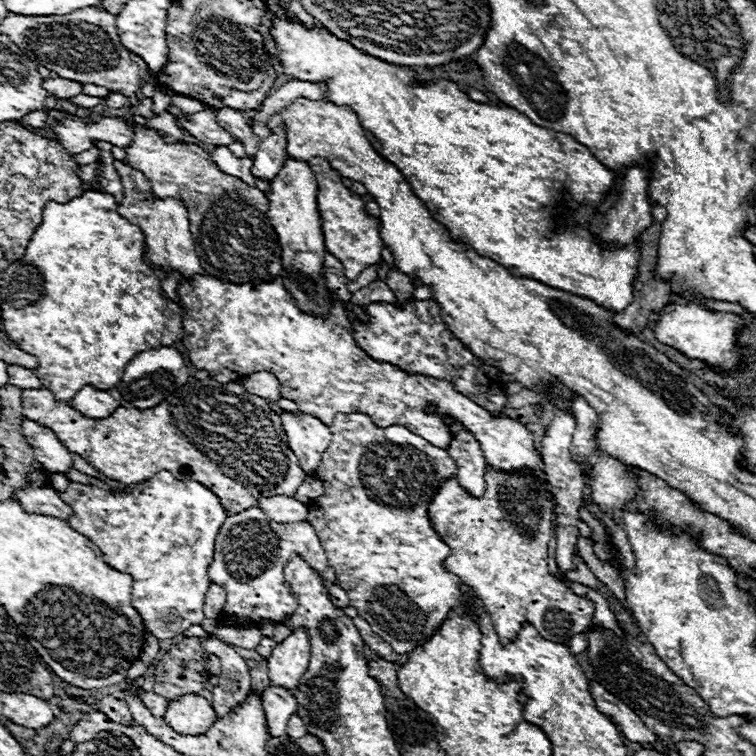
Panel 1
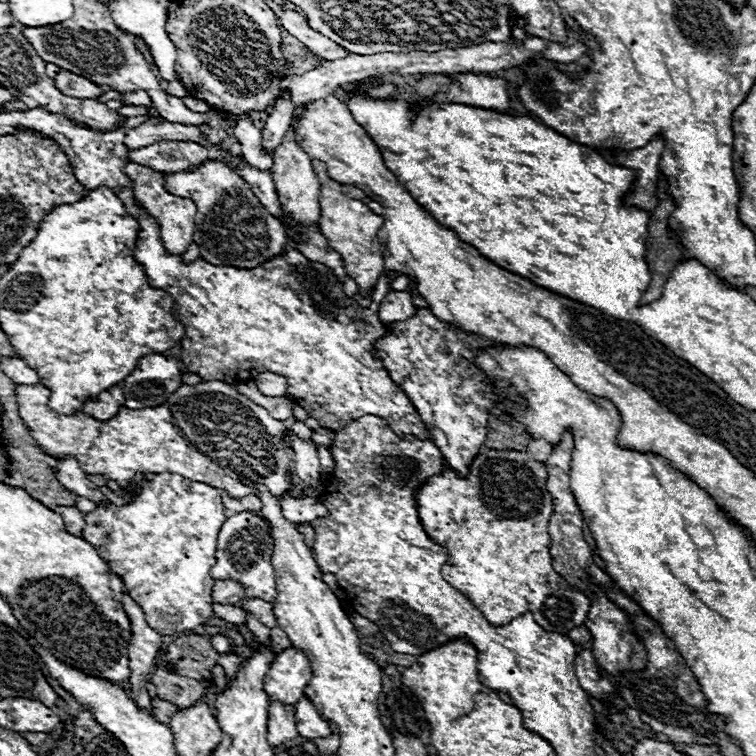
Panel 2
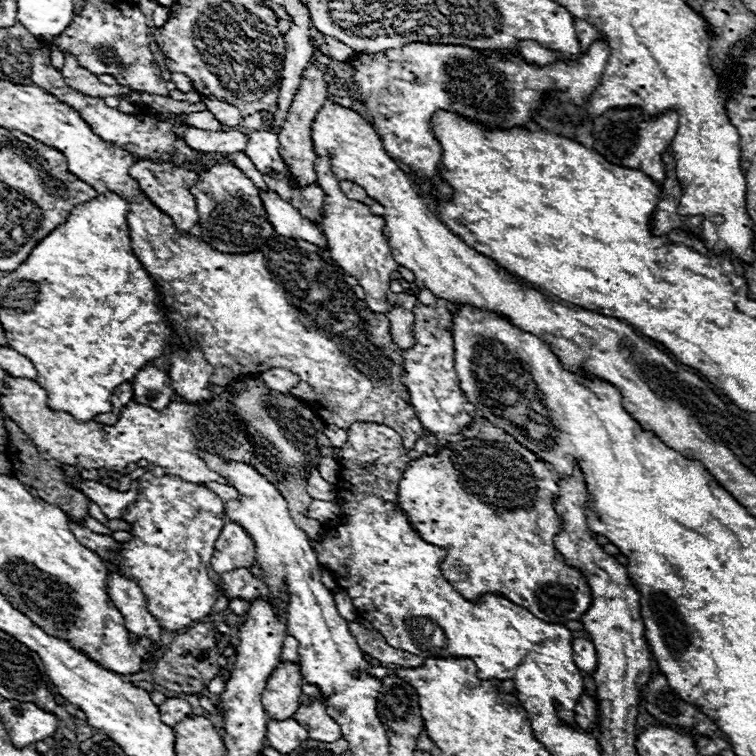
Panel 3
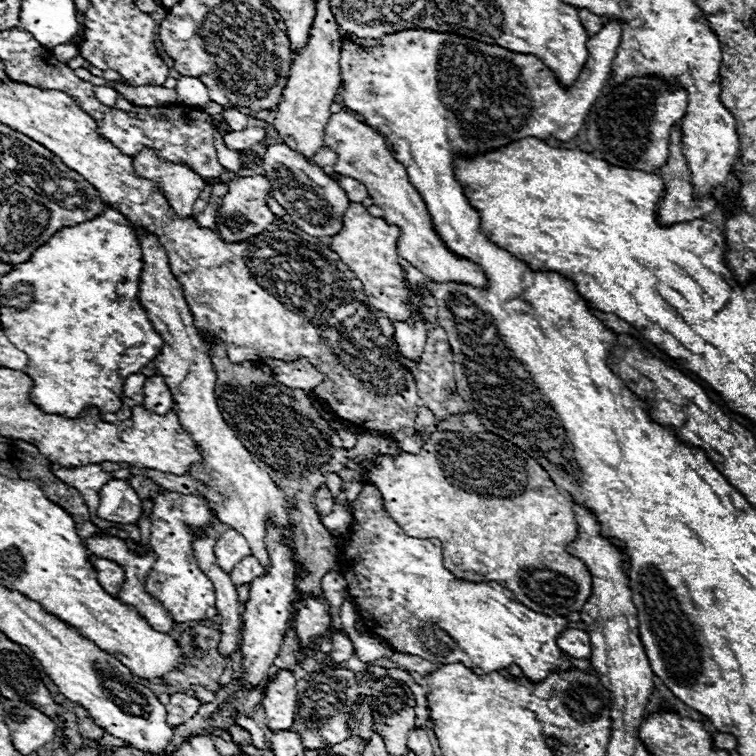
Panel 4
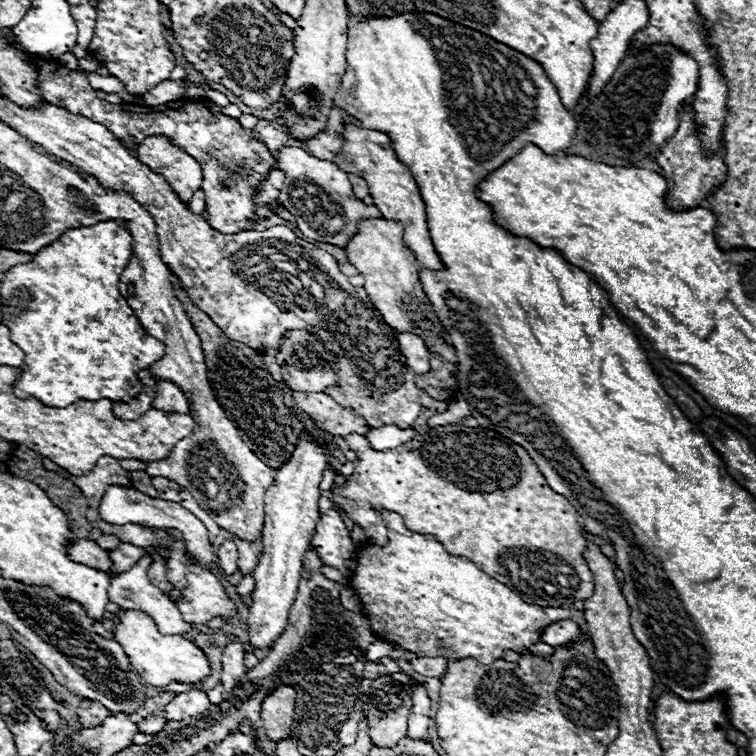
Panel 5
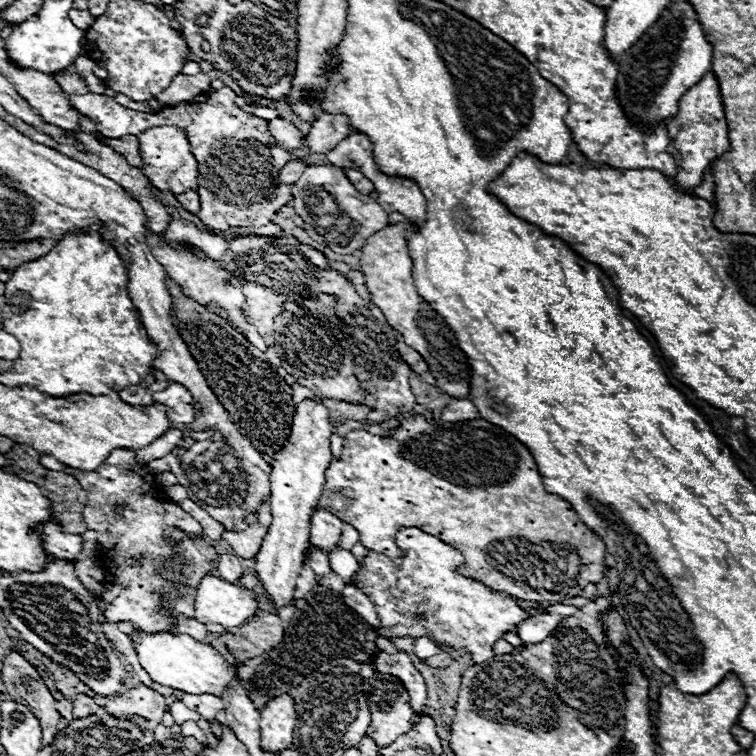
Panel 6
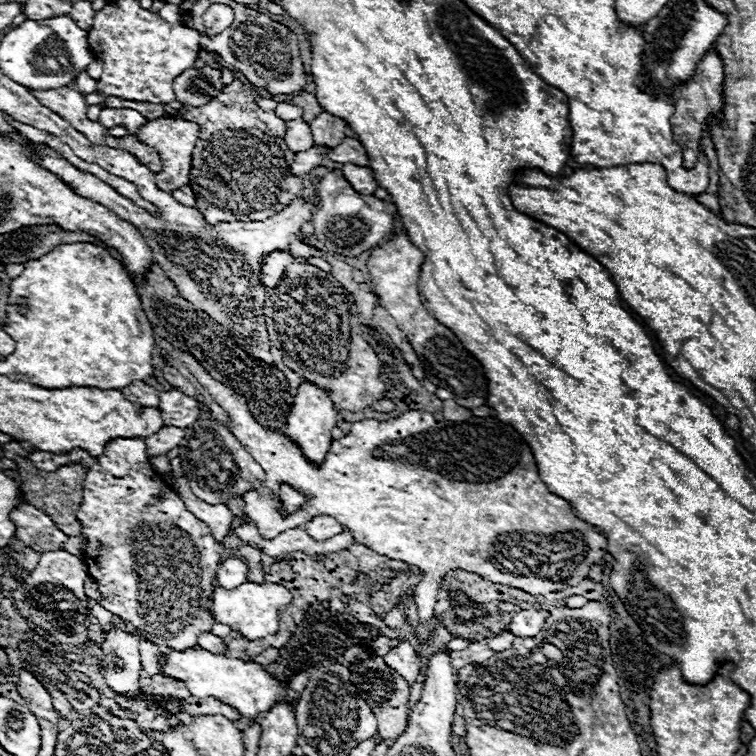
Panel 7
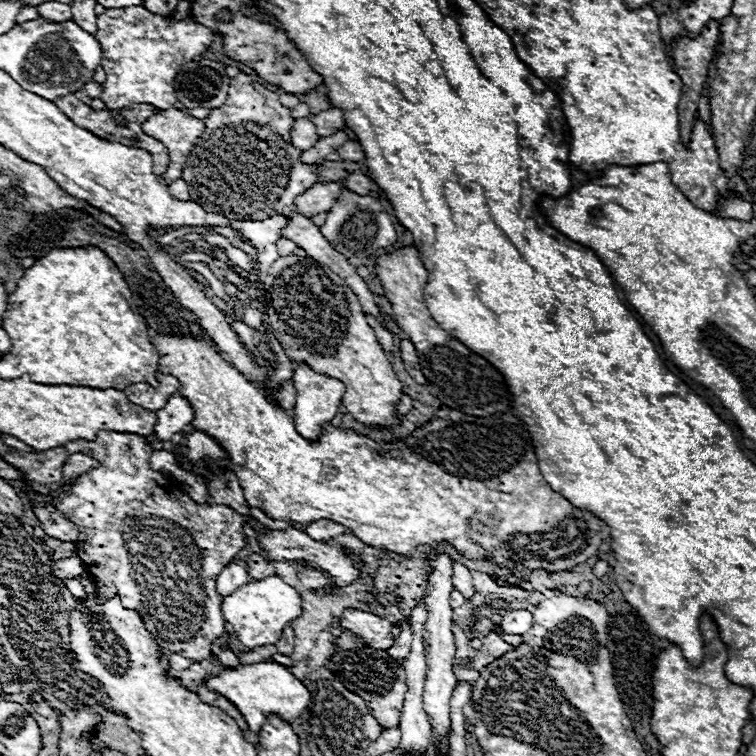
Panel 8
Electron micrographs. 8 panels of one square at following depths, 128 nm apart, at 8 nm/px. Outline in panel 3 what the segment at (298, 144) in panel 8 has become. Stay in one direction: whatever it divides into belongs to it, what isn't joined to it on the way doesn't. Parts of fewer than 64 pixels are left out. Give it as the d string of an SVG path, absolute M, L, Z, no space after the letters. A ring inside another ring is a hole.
M184 124L184 126L176 126L174 132L176 136L180 136L180 140L190 144L190 148L202 150L202 152L234 154L234 152L242 152L248 142L248 136L238 130L210 132L210 130L200 130L200 128Z

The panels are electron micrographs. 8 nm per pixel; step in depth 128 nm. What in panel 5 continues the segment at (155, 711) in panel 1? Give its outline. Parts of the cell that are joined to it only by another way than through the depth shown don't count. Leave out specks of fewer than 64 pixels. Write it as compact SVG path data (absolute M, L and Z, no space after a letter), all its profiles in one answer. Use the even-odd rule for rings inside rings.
M186 692L186 694L176 694L176 698L164 708L164 716L166 720L186 720L192 716L202 714L204 710L208 710L210 700L206 696L206 692Z

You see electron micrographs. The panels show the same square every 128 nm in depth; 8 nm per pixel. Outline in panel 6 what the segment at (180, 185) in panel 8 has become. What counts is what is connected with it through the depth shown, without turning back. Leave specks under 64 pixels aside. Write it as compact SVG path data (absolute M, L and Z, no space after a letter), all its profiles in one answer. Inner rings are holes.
M188 190L188 192L182 192L176 196L176 200L180 204L184 204L184 208L192 214L196 214L200 210L200 202L198 202L198 192L196 190Z

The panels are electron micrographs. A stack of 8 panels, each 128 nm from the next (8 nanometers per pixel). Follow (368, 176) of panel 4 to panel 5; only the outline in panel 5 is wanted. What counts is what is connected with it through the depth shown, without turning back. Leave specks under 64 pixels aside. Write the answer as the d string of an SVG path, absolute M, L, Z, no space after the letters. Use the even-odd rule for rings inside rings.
M344 122L344 144L340 156L344 160L334 160L338 168L344 168L348 174L356 174L366 180L370 188L370 196L374 198L374 204L380 206L382 218L384 220L396 220L402 222L404 226L404 246L416 254L416 262L420 270L444 270L444 262L440 260L428 226L426 226L426 210L424 210L424 200L418 192L418 186L410 174L410 170L396 158L390 138L384 132L376 130L364 130L352 122Z

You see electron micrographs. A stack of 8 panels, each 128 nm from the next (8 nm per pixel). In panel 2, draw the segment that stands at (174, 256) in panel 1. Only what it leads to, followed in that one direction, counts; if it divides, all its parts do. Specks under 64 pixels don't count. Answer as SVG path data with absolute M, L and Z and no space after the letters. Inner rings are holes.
M128 162L124 166L124 174L134 182L134 198L136 204L140 204L148 214L152 214L154 220L158 220L160 224L160 238L164 244L164 250L168 254L184 254L188 250L188 246L192 244L192 234L194 234L194 216L196 216L196 206L192 200L188 198L180 198L174 194L168 194L164 190L164 178L160 172Z

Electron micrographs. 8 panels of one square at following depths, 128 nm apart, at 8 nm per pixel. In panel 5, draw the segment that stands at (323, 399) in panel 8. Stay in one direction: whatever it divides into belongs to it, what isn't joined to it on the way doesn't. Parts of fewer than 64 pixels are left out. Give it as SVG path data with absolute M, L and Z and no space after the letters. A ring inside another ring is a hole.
M300 438L292 458L276 472L274 486L264 496L264 530L262 530L262 554L260 564L254 570L256 588L252 592L252 604L248 608L248 642L256 650L272 648L272 644L284 632L288 624L288 612L294 604L302 556L310 544L318 520L320 480L326 470L326 452L310 438Z

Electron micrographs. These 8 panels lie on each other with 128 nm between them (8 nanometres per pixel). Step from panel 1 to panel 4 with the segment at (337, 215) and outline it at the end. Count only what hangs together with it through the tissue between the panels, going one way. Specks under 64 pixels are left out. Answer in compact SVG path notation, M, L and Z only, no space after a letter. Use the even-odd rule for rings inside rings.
M320 148L320 152L312 158L312 162L316 162L316 164L320 164L320 168L324 168L324 172L328 172L328 176L336 176L338 178L338 174L334 172L334 164L336 164L336 154L330 150L330 148ZM350 202L348 212L344 212L342 216L342 230L332 236L330 244L340 260L356 274L358 280L362 280L370 306L386 312L390 320L406 320L414 310L420 310L420 296L412 292L412 286L404 284L404 270L398 266L398 236L400 228L386 224L384 218L370 216L362 204Z

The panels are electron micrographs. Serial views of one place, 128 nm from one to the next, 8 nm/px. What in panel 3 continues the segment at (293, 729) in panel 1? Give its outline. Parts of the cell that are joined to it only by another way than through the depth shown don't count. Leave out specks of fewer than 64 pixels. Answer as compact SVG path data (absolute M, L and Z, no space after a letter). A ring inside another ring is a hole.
M304 684L302 686L302 696L300 696L300 706L294 712L294 718L300 726L306 728L310 740L320 740L320 742L336 742L342 738L340 726L336 724L334 718L330 718L324 710L322 696L316 686Z

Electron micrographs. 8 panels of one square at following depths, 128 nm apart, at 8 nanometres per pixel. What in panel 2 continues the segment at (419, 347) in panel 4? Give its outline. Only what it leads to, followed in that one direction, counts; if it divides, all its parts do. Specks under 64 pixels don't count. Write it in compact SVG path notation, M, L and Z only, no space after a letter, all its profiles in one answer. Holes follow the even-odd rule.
M390 290L386 294L386 298L380 304L380 320L384 324L390 322L398 322L398 320L406 320L410 316L414 316L416 306L412 304L412 294L410 292L394 292Z

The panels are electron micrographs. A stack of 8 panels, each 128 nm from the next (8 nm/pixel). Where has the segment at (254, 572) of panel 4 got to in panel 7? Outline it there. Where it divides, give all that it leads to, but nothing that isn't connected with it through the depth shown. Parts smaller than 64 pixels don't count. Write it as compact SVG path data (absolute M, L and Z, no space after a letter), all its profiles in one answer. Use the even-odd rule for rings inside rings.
M160 350L160 352L162 352L162 354L168 354L168 356L174 356L174 358L180 358L180 360L190 368L190 372L192 372L192 374L196 376L196 380L206 388L206 392L212 396L212 400L214 400L218 406L222 406L224 412L228 414L228 418L230 418L230 428L232 428L232 434L236 436L236 440L238 440L238 442L256 458L256 462L260 462L260 466L266 470L266 480L264 480L264 482L256 482L254 490L248 492L246 498L244 498L244 500L246 500L246 514L256 522L258 534L260 534L264 540L274 538L276 534L284 532L286 528L304 526L304 524L306 524L308 520L312 520L314 516L326 514L326 516L336 518L344 528L352 530L356 542L360 542L360 544L368 546L370 550L374 550L374 552L378 552L378 554L382 554L382 556L388 556L388 558L392 558L392 560L402 560L402 562L406 562L406 564L414 564L414 566L418 566L418 568L424 572L424 580L420 582L420 588L416 588L416 594L414 594L414 602L416 602L418 616L420 616L420 624L416 626L416 638L418 638L418 642L422 642L422 640L428 636L428 632L430 632L432 612L434 612L434 606L436 606L438 580L442 580L442 578L446 576L446 572L450 572L450 570L466 570L466 572L472 572L472 574L482 576L482 578L488 580L488 582L496 582L496 584L502 584L502 586L518 588L518 590L524 590L524 592L528 592L528 594L532 594L532 596L538 596L538 594L540 594L540 596L546 596L548 592L560 592L560 590L564 590L564 588L568 588L568 586L578 586L580 580L584 580L584 578L588 576L588 572L590 572L590 568L592 568L594 564L604 566L604 556L606 556L606 544L608 544L608 540L606 540L594 526L590 526L590 524L586 524L584 520L576 518L574 512L572 512L572 508L570 508L570 504L568 504L564 498L560 498L560 496L548 492L548 488L544 486L544 482L542 482L540 476L538 476L538 468L536 468L534 456L532 456L532 452L530 452L530 446L524 442L524 438L522 438L512 426L508 426L508 424L504 424L504 422L498 422L498 420L492 418L492 416L488 416L488 418L474 418L474 416L472 416L472 418L468 418L466 422L450 422L450 420L438 422L438 420L436 420L430 412L426 412L426 410L408 410L408 412L404 412L402 416L392 418L392 420L388 420L388 422L360 420L360 422L354 422L352 430L350 430L344 438L332 440L332 446L330 446L330 450L328 450L328 454L326 454L326 462L324 462L320 468L314 468L310 462L306 462L306 458L304 458L302 452L294 446L292 440L288 440L286 436L282 436L282 434L276 432L276 430L270 430L270 428L260 426L260 424L252 418L246 400L240 398L238 394L232 394L230 388L226 388L226 386L222 386L220 382L216 382L216 380L200 366L200 362L198 362L194 356L190 356L188 352L182 352L182 350ZM282 482L288 482L288 484L292 484L294 488L298 488L298 490L302 490L302 492L306 492L306 494L310 496L310 500L308 500L306 506L302 506L298 512L294 512L294 514L290 514L290 516L286 516L286 518L280 514L282 502L280 502L280 498L278 498L278 488L280 488ZM568 532L576 532L576 534L582 534L582 536L564 536L564 544L562 544L560 552L554 552L552 536L556 536L556 534L568 534ZM528 536L532 536L532 538L536 540L536 544L542 546L542 554L534 554L532 550L526 548L526 546L528 546L528 544L526 544L526 542L528 542L528 540L526 540Z

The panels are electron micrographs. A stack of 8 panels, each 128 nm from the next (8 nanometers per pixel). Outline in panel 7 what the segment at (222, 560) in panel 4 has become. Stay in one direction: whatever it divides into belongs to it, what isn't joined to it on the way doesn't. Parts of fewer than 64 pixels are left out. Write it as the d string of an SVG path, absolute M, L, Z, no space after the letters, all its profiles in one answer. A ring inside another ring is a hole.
M226 558L218 568L216 582L222 588L236 588L246 582L246 576L248 576L248 566L240 558Z

